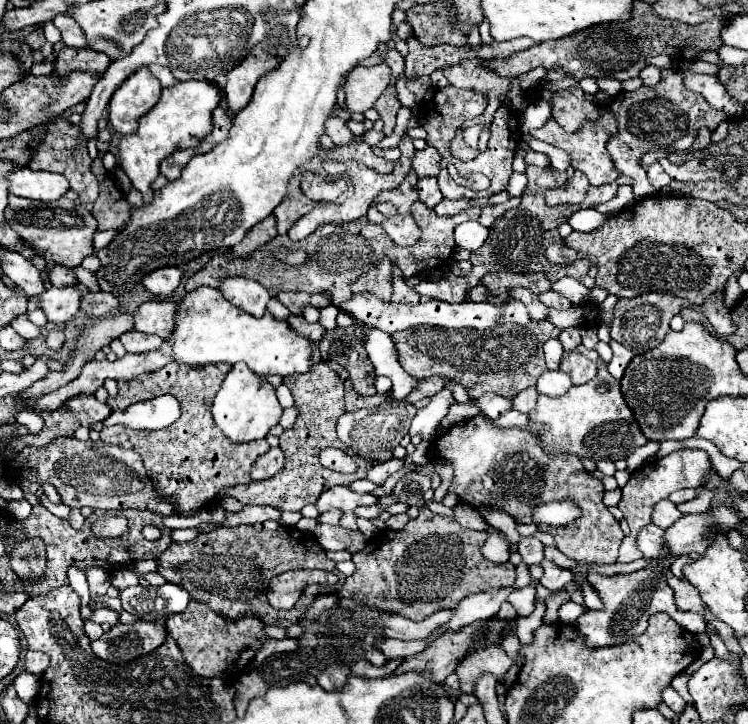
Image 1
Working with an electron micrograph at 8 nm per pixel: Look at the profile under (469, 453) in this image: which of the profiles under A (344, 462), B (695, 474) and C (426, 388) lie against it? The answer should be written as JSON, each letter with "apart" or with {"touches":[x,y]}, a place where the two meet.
{"A":"apart","B":{"touches":[618,549]},"C":"apart"}

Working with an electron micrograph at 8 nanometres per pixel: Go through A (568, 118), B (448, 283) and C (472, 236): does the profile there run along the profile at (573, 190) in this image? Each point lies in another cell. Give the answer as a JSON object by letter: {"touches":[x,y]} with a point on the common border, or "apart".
{"A":"apart","B":{"touches":[558,203]},"C":"apart"}

